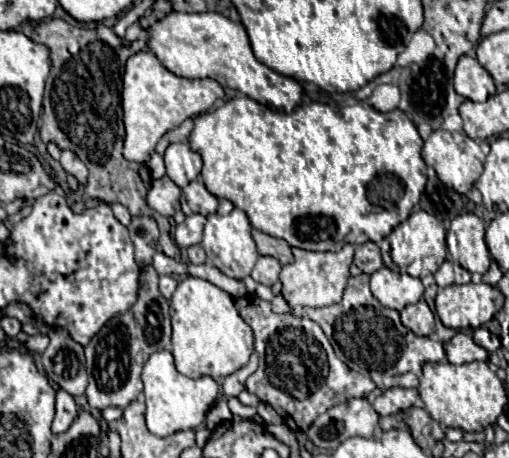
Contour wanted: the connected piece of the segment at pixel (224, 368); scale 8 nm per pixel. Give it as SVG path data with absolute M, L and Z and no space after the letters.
M184 278L170 299L172 356L176 370L188 378L224 378L242 368L252 354L252 328L240 318L228 292L202 278Z

